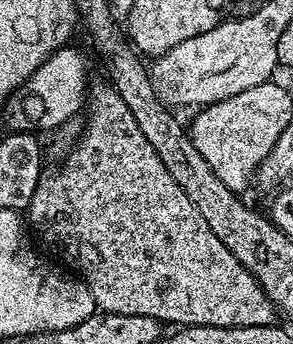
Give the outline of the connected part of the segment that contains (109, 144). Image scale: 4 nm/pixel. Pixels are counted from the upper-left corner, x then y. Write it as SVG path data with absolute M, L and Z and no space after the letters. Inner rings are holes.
M110 83L92 84L89 89L89 100L85 105L85 113L86 111L87 126L85 124L82 126L77 140L72 144L76 145L72 147L71 154L64 159L63 166L56 173L49 174L50 172L48 172L46 175L40 176L37 191L33 191L33 199L27 204L25 217L30 228L34 232L35 229L39 232L38 240L52 245L72 265L70 268L89 287L96 306L104 313L149 315L160 323L172 321L175 327L188 325L261 327L276 324L275 304L267 298L265 291L257 283L257 279L237 260L233 251L229 251L229 247L225 247L225 243L221 243L221 239L217 239L217 235L213 235L213 231L209 231L209 223L205 223L205 218L201 215L201 211L197 211L193 199L189 199L189 195L185 195L185 191L181 191L181 187L177 187L177 179L173 179L173 175L169 175L169 171L165 171L165 163L161 163L161 159L153 151L153 143L149 143L149 139L145 139L145 134L141 132L141 127L137 127L137 119L133 119L133 111L129 111L129 107L125 107L125 99L121 99L115 86Z

